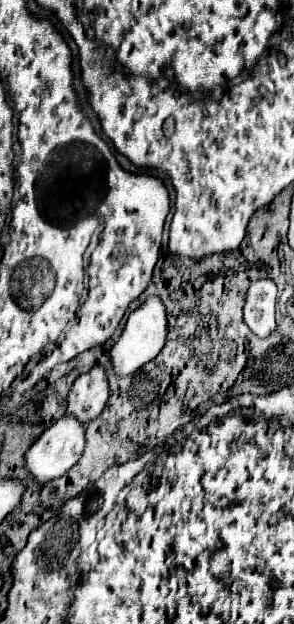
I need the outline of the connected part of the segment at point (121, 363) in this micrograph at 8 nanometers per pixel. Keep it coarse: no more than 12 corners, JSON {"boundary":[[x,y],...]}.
{"boundary":[[160,297],[130,313],[110,349],[116,377],[160,353],[166,313]]}

